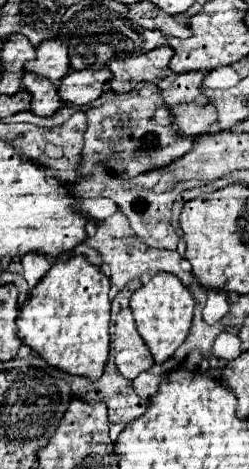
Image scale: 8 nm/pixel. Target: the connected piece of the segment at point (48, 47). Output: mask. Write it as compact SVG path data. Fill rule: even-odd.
M58 39L42 41L36 47L36 59L26 63L26 71L46 77L52 83L66 77L70 71L70 57L68 57L66 43L58 41Z

